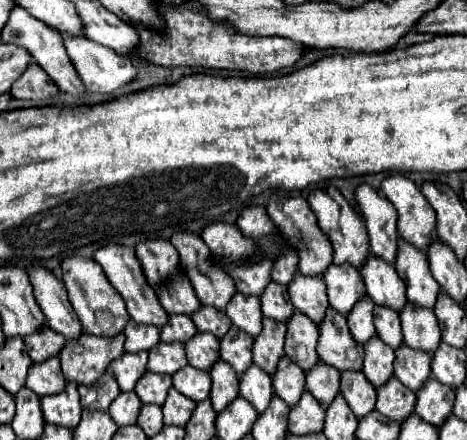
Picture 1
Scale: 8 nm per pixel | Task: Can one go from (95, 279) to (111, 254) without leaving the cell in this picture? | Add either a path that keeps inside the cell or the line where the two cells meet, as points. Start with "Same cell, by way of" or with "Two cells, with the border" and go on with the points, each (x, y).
Two cells, with the border (94, 258), (94, 261), (100, 264), (100, 267), (104, 270), (108, 281), (124, 299), (126, 309)

